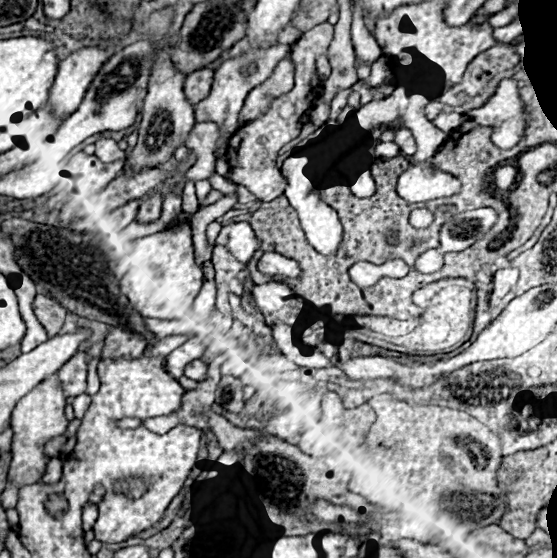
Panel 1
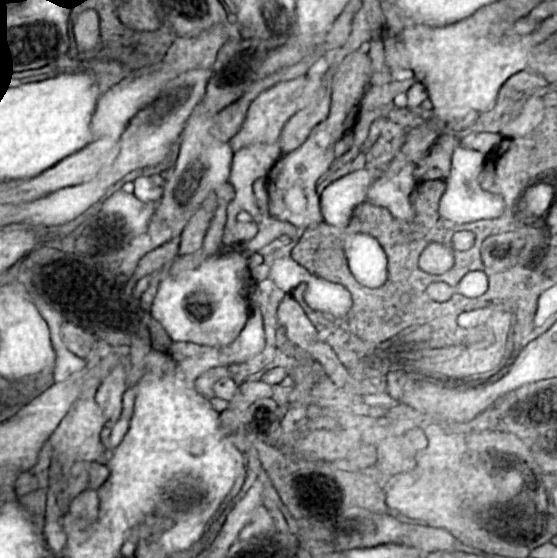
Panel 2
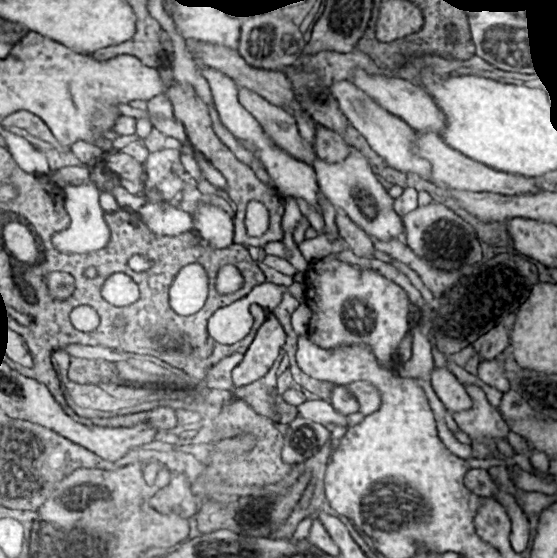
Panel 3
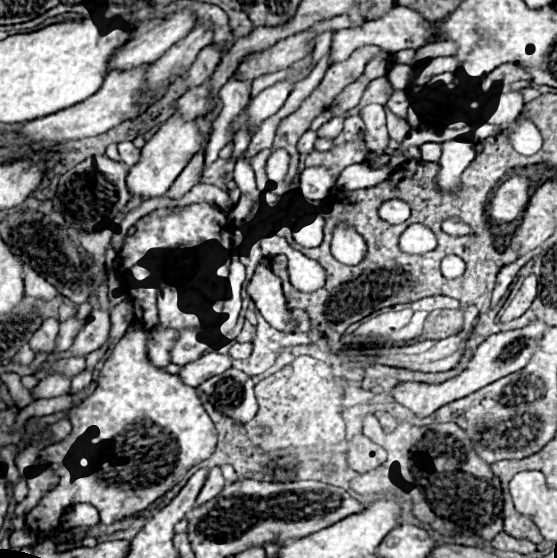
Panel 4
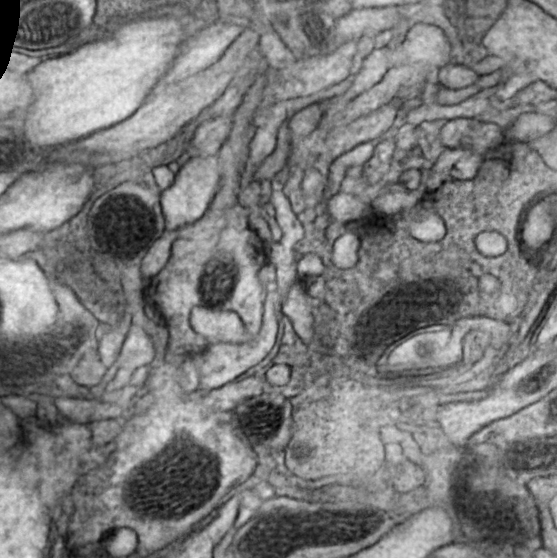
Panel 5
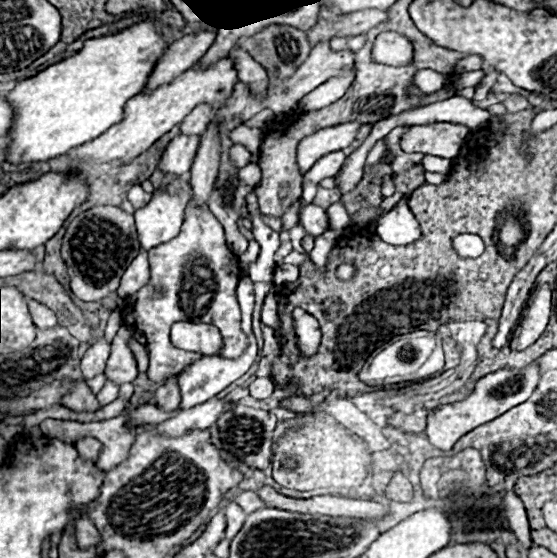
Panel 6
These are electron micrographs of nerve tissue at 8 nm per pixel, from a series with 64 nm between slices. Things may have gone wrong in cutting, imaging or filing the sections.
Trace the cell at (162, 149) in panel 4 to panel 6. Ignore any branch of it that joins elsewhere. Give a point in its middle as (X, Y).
(160, 222)

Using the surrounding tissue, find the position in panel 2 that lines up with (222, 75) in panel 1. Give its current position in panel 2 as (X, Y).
(257, 107)

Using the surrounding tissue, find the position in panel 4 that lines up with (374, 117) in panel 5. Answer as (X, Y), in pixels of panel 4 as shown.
(339, 96)

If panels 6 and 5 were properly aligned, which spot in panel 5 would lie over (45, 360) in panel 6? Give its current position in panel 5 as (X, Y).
(63, 338)

